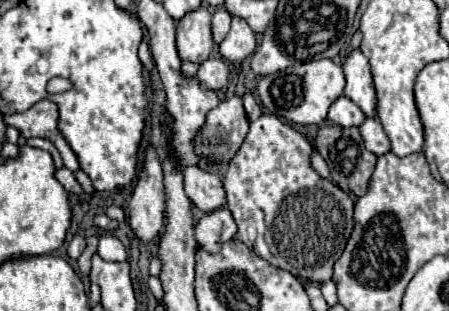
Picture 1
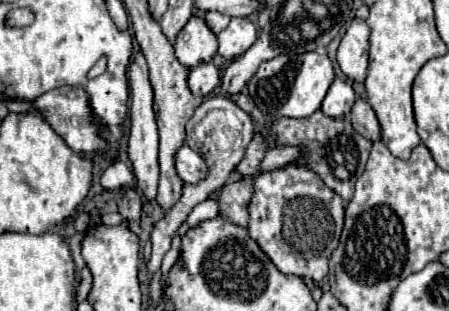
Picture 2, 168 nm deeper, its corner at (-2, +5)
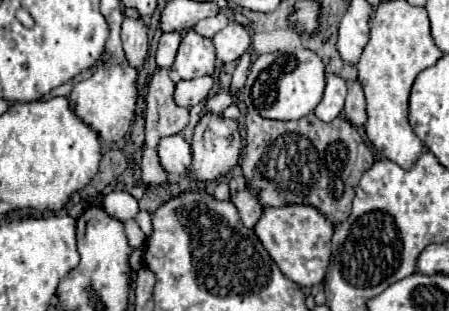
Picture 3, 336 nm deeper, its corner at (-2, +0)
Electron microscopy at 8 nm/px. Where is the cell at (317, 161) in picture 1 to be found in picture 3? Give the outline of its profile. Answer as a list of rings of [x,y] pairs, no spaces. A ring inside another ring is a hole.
[[[243,188],[231,198],[231,202],[237,206],[237,210],[241,214],[241,222],[247,228],[253,228],[263,212],[261,206],[257,204],[257,196],[253,196],[253,192],[249,192],[249,188]]]

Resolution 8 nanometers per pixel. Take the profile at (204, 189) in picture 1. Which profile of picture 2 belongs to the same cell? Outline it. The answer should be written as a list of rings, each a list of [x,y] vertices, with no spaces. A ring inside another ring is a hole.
[[[183,145],[177,151],[175,167],[177,167],[177,173],[183,179],[183,183],[189,183],[189,185],[197,185],[201,179],[207,177],[207,165],[205,165],[203,157],[187,145]]]

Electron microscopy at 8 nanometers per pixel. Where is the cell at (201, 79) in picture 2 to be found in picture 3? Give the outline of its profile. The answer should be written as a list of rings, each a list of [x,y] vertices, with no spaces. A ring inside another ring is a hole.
[[[203,76],[203,78],[193,78],[193,80],[179,80],[175,84],[175,104],[183,108],[191,108],[199,102],[203,102],[213,88],[213,78]]]

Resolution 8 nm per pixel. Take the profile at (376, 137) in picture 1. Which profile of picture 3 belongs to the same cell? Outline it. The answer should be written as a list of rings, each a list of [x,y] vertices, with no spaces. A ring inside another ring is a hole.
[[[353,80],[349,84],[347,100],[345,100],[345,114],[347,114],[347,120],[353,126],[363,126],[365,124],[365,96],[363,96],[359,80]]]

